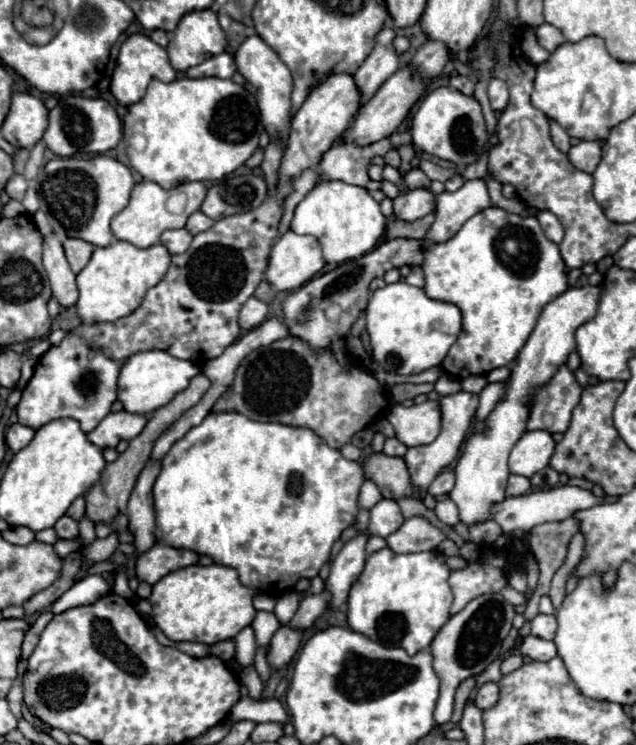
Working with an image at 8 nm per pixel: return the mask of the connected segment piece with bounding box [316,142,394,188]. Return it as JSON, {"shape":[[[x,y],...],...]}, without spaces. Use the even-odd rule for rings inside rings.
{"shape":[[[376,142],[366,148],[356,148],[352,144],[332,146],[322,156],[316,172],[320,176],[320,182],[342,180],[346,184],[356,184],[366,188],[366,184],[370,182],[368,166],[372,156],[384,156],[392,148],[394,146],[390,142]]]}

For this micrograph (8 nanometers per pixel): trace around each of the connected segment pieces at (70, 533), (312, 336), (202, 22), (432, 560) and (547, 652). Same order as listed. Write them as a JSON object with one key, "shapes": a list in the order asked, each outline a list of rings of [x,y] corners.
{"shapes":[[[[62,516],[56,524],[54,524],[54,530],[58,534],[58,538],[66,538],[66,540],[76,540],[80,534],[78,534],[78,522],[68,518],[68,516]]],[[[394,238],[394,240],[382,242],[372,252],[356,260],[348,260],[340,264],[338,268],[310,280],[300,290],[292,292],[282,304],[282,316],[290,328],[290,334],[306,340],[312,348],[328,348],[330,340],[344,336],[350,330],[350,326],[356,322],[358,314],[366,308],[370,298],[368,284],[374,278],[384,276],[384,272],[388,272],[390,268],[400,268],[404,264],[416,266],[416,264],[422,264],[422,260],[424,260],[424,254],[420,252],[418,240]]],[[[208,10],[188,12],[176,26],[166,52],[170,64],[178,72],[186,72],[192,66],[198,66],[210,56],[224,52],[226,36],[218,24],[218,14]]],[[[382,548],[368,556],[366,568],[352,584],[348,596],[348,624],[352,630],[370,636],[384,646],[400,646],[410,656],[430,646],[436,632],[450,618],[452,592],[448,586],[450,568],[438,550],[416,554],[394,554]]],[[[530,634],[530,636],[526,636],[526,638],[522,640],[520,654],[522,654],[522,656],[530,656],[532,660],[548,662],[550,658],[556,656],[556,646],[554,646],[554,642],[548,642],[548,640],[542,640],[542,638]]]]}

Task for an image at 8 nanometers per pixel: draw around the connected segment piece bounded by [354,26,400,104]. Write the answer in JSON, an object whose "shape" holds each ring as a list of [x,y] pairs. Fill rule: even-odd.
{"shape":[[[384,26],[376,34],[376,44],[372,52],[366,56],[364,64],[354,74],[362,94],[362,104],[364,100],[368,100],[368,96],[372,96],[372,92],[376,92],[376,88],[380,88],[380,84],[384,84],[384,80],[388,80],[398,70],[400,56],[392,44],[394,38],[396,38],[396,30]]]}

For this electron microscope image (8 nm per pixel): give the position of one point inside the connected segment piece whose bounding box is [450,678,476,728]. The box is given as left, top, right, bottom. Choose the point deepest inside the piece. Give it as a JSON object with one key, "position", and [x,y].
{"position":[463,692]}

